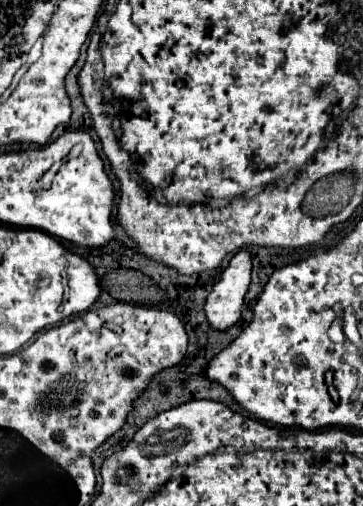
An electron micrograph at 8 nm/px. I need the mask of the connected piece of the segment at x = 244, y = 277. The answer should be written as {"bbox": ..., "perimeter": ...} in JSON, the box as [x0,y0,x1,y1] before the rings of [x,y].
{"bbox":[204,250,250,332],"perimeter":[[[240,250],[206,298],[204,312],[210,328],[222,332],[240,320],[242,302],[250,286],[250,272],[250,254],[248,250]]]}

